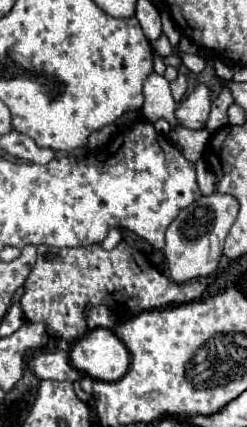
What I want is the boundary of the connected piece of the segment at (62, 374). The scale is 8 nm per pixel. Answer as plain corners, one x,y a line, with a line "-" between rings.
36,353
32,359
26,361
24,369
32,371
38,379
54,379
54,381
78,381
82,377
80,371
76,371
70,365
68,353

